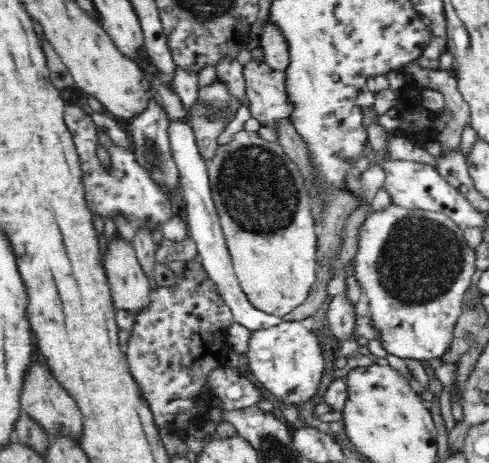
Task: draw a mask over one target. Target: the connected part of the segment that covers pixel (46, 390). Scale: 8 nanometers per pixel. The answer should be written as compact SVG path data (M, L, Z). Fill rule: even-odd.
M36 348L31 362L27 364L25 374L23 374L20 406L21 410L27 412L32 418L37 419L37 422L42 424L48 432L55 430L57 424L64 424L68 434L78 437L79 430L81 430L82 415L77 402L67 393L67 388L59 383L50 366Z

